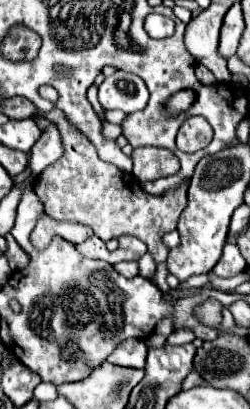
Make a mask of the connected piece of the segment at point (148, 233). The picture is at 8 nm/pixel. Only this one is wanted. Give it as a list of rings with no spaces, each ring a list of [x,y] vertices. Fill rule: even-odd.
[[[53,109],[42,116],[59,127],[65,143],[65,155],[49,165],[37,177],[33,187],[39,201],[45,205],[45,213],[59,221],[79,221],[83,225],[89,225],[103,241],[121,235],[133,235],[147,243],[157,263],[164,262],[169,251],[161,243],[161,235],[175,231],[179,215],[187,205],[189,181],[185,181],[185,185],[177,185],[177,189],[165,191],[165,195],[159,197],[143,193],[139,181],[133,175],[121,173],[115,165],[109,165],[97,157],[91,141],[69,125],[60,109]]]

